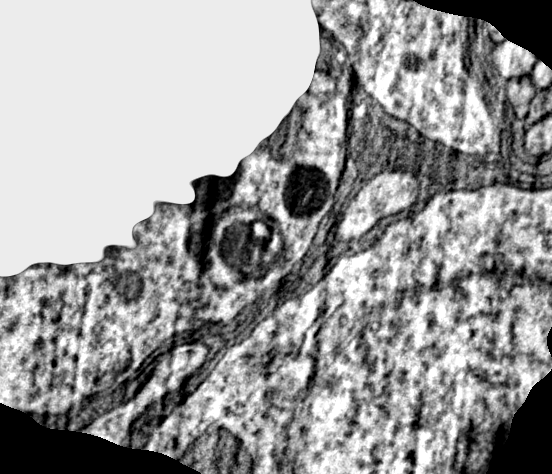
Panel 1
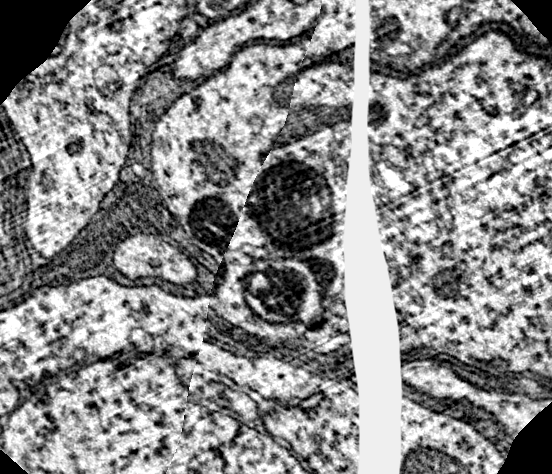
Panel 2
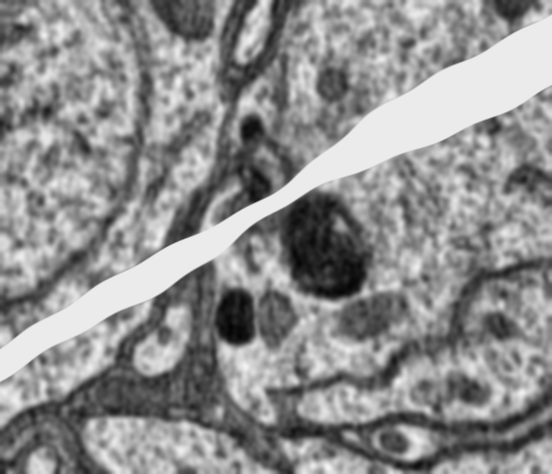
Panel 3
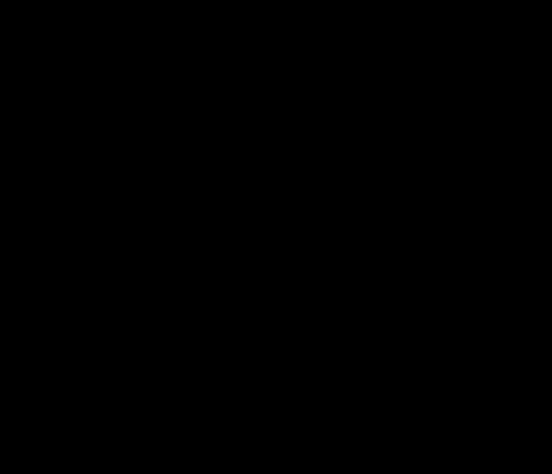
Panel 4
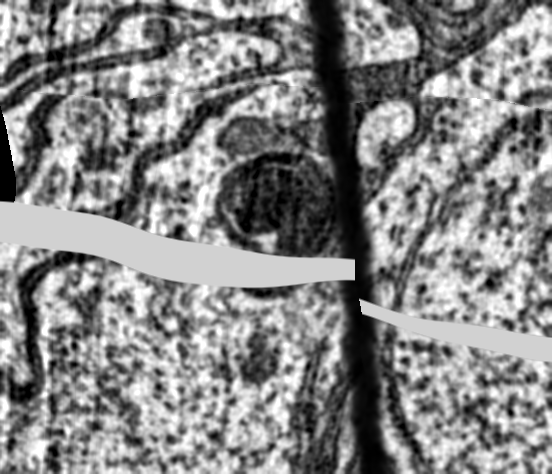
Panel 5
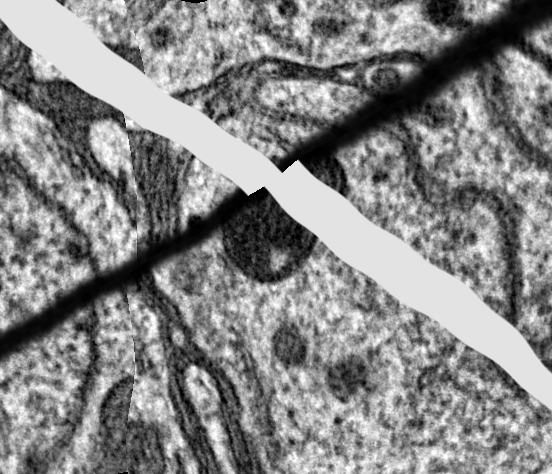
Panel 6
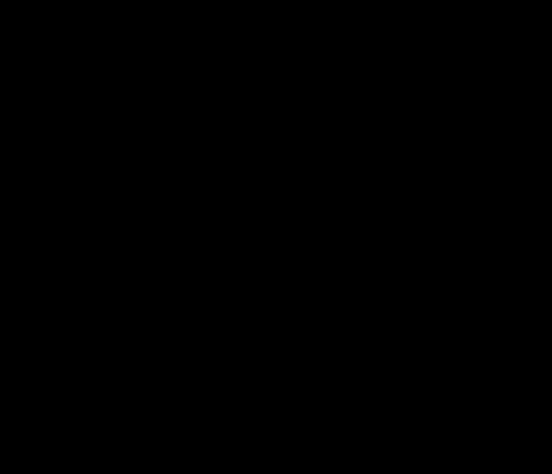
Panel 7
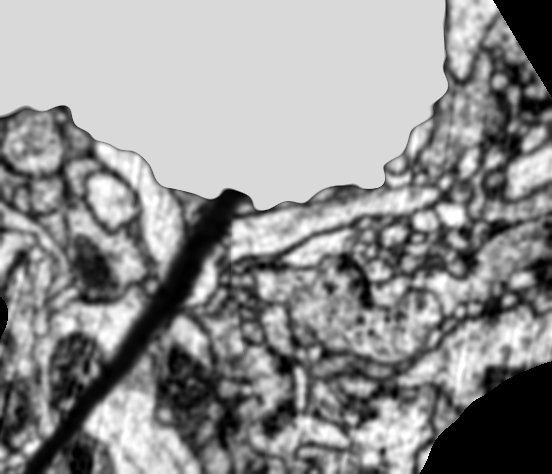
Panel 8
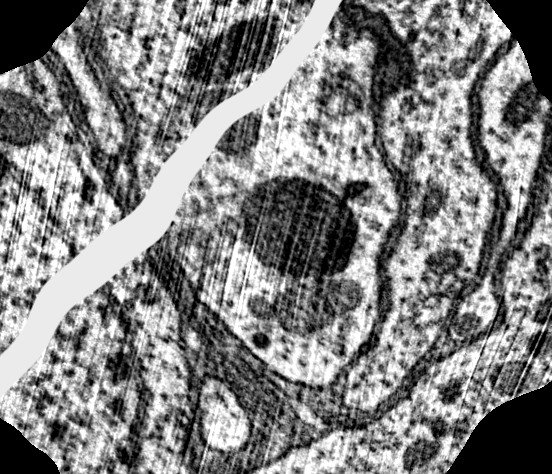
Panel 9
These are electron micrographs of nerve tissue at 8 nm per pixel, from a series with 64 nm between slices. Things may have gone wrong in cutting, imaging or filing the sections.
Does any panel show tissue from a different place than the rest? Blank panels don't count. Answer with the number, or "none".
8

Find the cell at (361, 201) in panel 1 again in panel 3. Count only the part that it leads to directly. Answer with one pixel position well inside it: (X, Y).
(157, 353)

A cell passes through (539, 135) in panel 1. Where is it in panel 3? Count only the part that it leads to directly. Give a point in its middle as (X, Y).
(41, 466)

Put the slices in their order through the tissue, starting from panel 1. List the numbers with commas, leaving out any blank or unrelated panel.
1, 2, 3, 5, 6, 9

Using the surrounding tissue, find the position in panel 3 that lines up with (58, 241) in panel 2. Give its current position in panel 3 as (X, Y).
(107, 424)

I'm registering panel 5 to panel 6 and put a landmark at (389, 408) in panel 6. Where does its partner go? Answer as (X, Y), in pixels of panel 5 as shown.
(158, 426)

